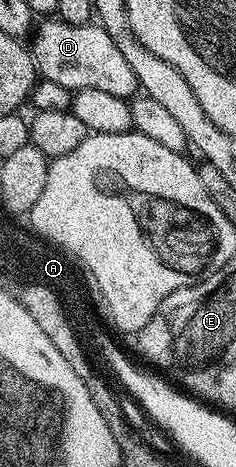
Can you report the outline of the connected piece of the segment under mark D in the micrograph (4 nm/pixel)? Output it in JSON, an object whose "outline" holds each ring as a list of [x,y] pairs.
{"outline":[[[59,16],[49,17],[41,22],[44,23],[35,27],[30,38],[32,59],[36,61],[40,78],[54,80],[54,84],[62,84],[62,88],[73,92],[98,88],[98,92],[106,92],[125,100],[131,99],[137,93],[136,77],[130,64],[122,60],[118,44],[110,40],[103,26],[92,22],[70,24],[63,22]]]}

